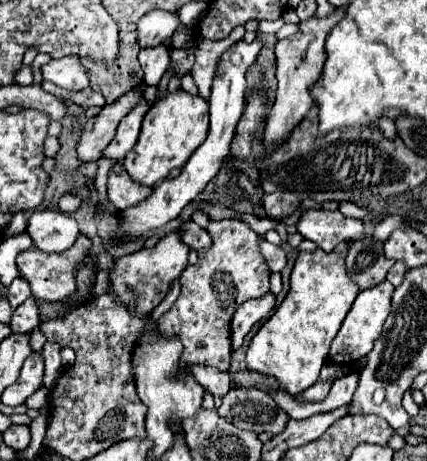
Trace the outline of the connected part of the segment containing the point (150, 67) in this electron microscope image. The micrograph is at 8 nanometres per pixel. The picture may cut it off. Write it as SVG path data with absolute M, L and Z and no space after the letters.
M164 44L154 46L154 48L142 48L140 50L140 64L144 70L144 82L158 84L164 70L170 64L170 48Z

